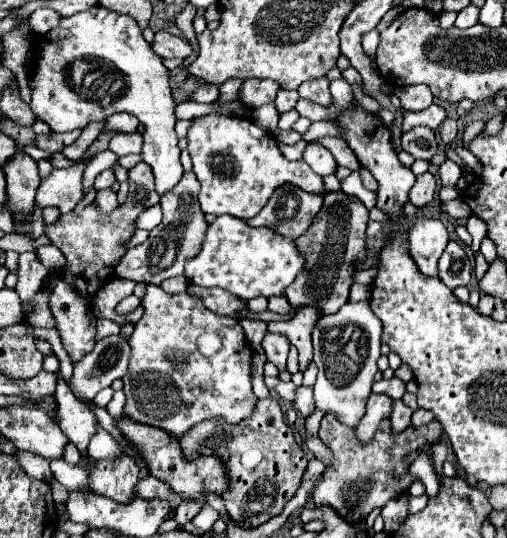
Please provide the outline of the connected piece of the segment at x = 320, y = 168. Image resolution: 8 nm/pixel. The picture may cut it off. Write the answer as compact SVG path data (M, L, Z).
M307 143L303 159L309 163L309 167L317 173L317 175L329 175L335 171L337 163L331 155L331 151L319 143Z

